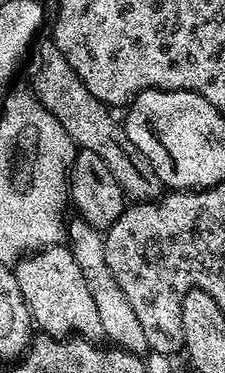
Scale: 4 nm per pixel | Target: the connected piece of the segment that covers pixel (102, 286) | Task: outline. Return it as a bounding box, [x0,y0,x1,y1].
[67,217,149,356]

